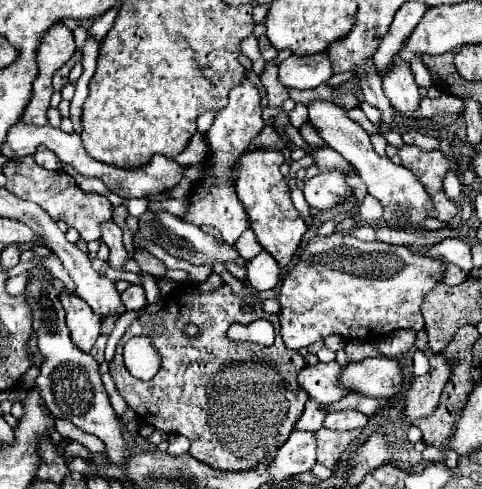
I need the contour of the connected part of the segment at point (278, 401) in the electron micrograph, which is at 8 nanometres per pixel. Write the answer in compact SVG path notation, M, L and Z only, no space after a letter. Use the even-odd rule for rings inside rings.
M246 283L240 293L234 293L230 285L210 291L198 291L194 285L178 285L166 295L164 307L158 313L140 311L138 319L132 321L116 347L110 375L118 393L126 399L128 407L136 411L140 421L164 433L186 435L190 439L192 457L218 471L250 471L260 461L270 463L276 457L276 451L294 431L304 403L308 401L308 393L296 381L298 373L308 363L298 351L284 347L278 331L278 315L266 313L262 299L254 297L254 291ZM244 297L246 301L254 299L252 313L240 309ZM256 319L268 319L274 325L276 341L272 347L234 343L226 337L234 321L248 325ZM188 323L200 327L198 339L184 337L182 329ZM156 325L164 327L160 335L154 335ZM134 335L150 337L152 345L160 351L162 369L152 381L134 379L124 365L122 349ZM256 373L264 377L264 387L252 383L252 375ZM220 409L226 409L226 413Z

